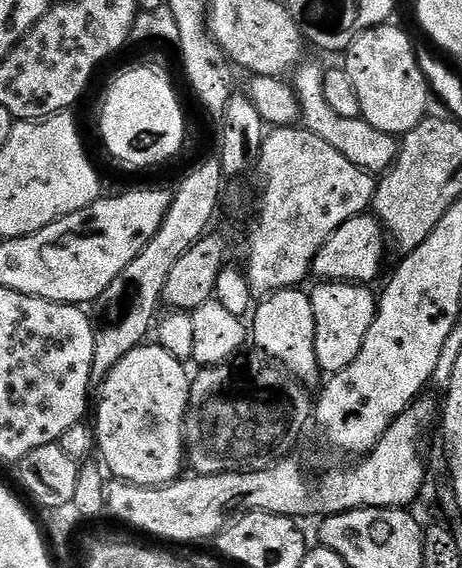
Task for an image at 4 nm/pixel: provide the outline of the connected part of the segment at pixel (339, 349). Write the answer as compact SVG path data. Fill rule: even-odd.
M319 282L314 286L316 288L310 289L309 295L313 302L317 362L320 373L334 374L345 370L345 366L349 366L361 351L365 334L369 334L369 326L373 326L377 296L371 293L370 287L362 284Z

